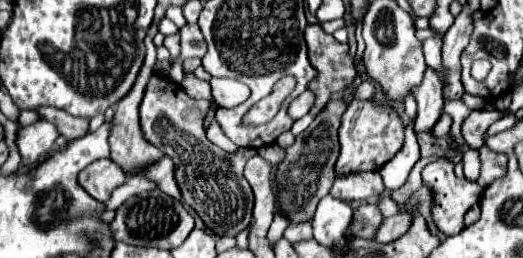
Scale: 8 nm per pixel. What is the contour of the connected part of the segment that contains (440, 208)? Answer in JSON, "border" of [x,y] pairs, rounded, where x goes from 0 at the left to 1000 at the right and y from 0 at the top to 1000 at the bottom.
{"border":[[[849,605],[834,628],[822,628],[811,643],[807,659],[807,698],[811,713],[818,713],[830,744],[830,806],[826,806],[826,837],[830,837],[830,860],[834,876],[853,907],[853,915],[864,915],[864,907],[876,907],[883,899],[887,884],[887,829],[895,822],[895,806],[902,791],[914,783],[918,767],[918,744],[922,729],[910,713],[910,705],[895,705],[891,690],[876,690],[868,674],[868,636]]]}

